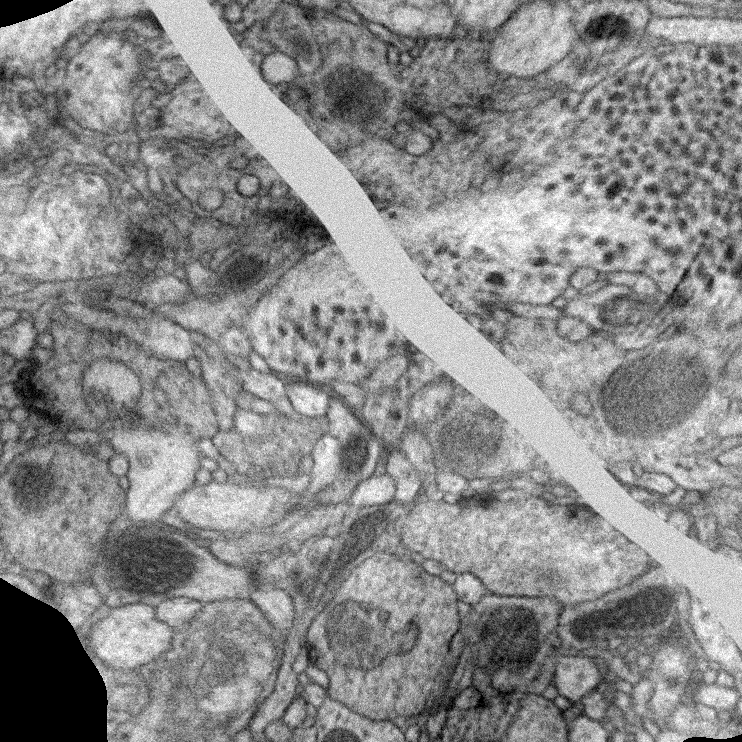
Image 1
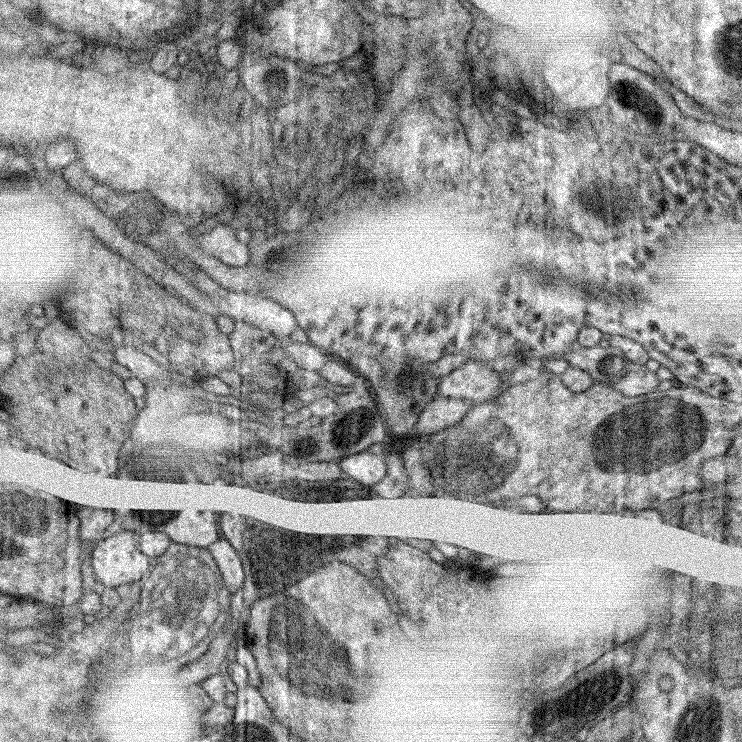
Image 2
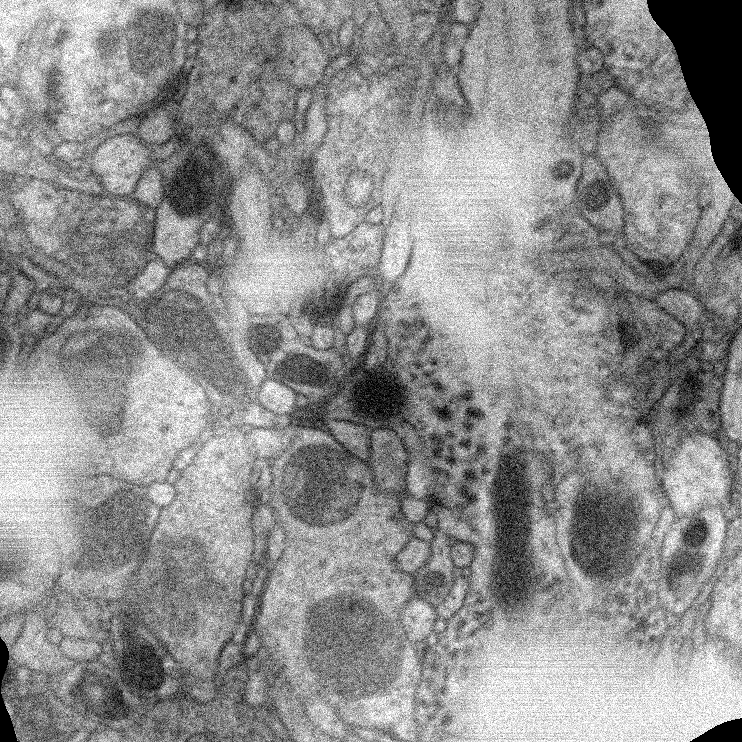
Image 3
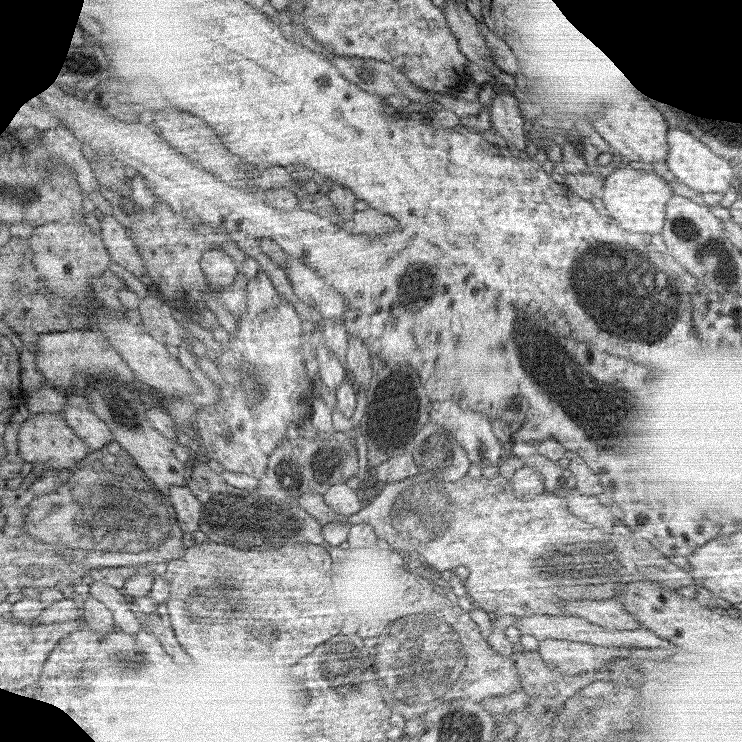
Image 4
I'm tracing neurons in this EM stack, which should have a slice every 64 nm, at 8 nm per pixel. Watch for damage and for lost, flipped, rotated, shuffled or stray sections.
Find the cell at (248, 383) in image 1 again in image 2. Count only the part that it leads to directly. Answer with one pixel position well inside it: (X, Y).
(307, 356)

